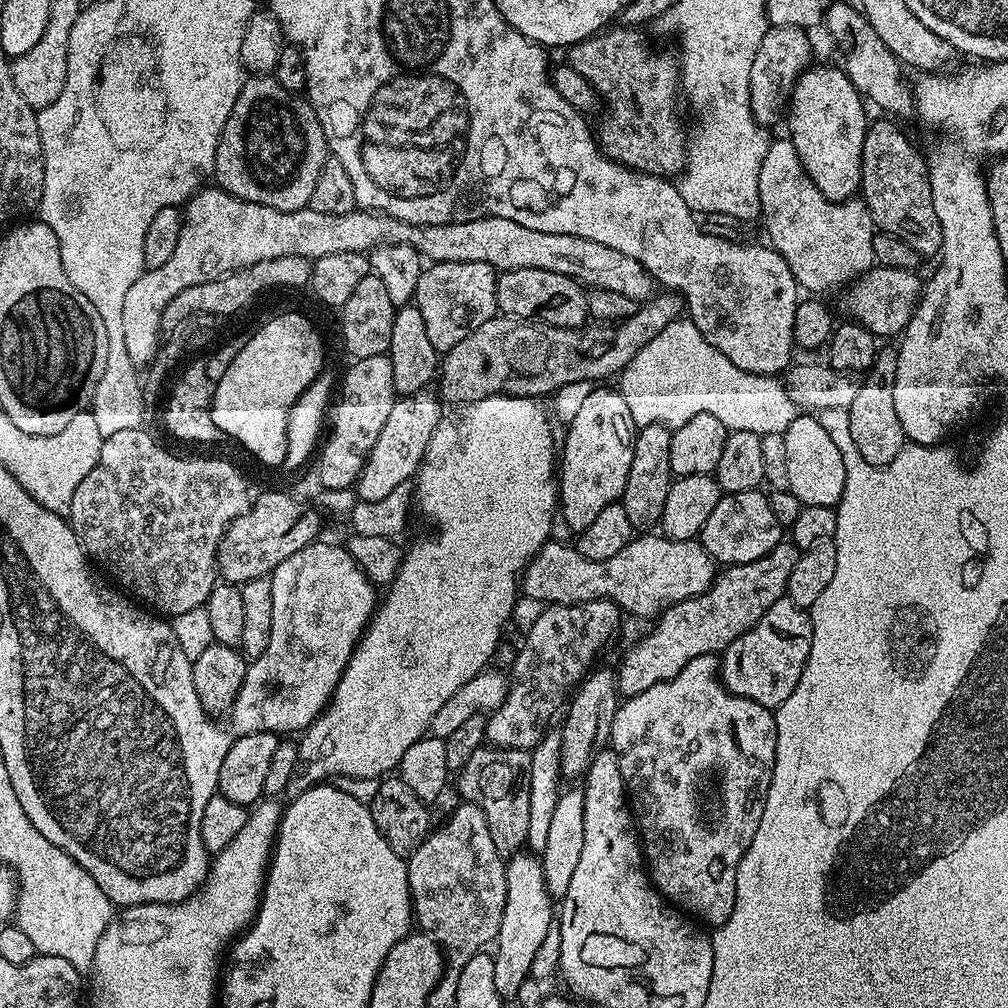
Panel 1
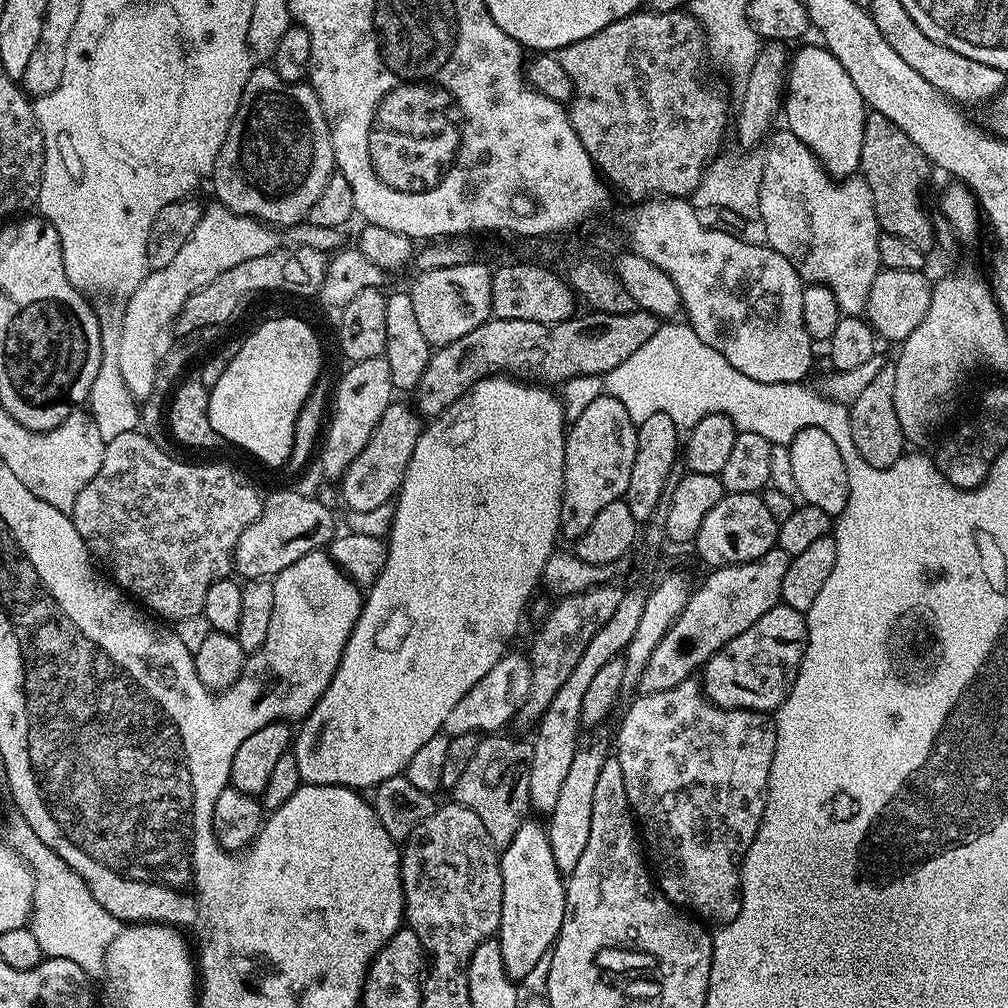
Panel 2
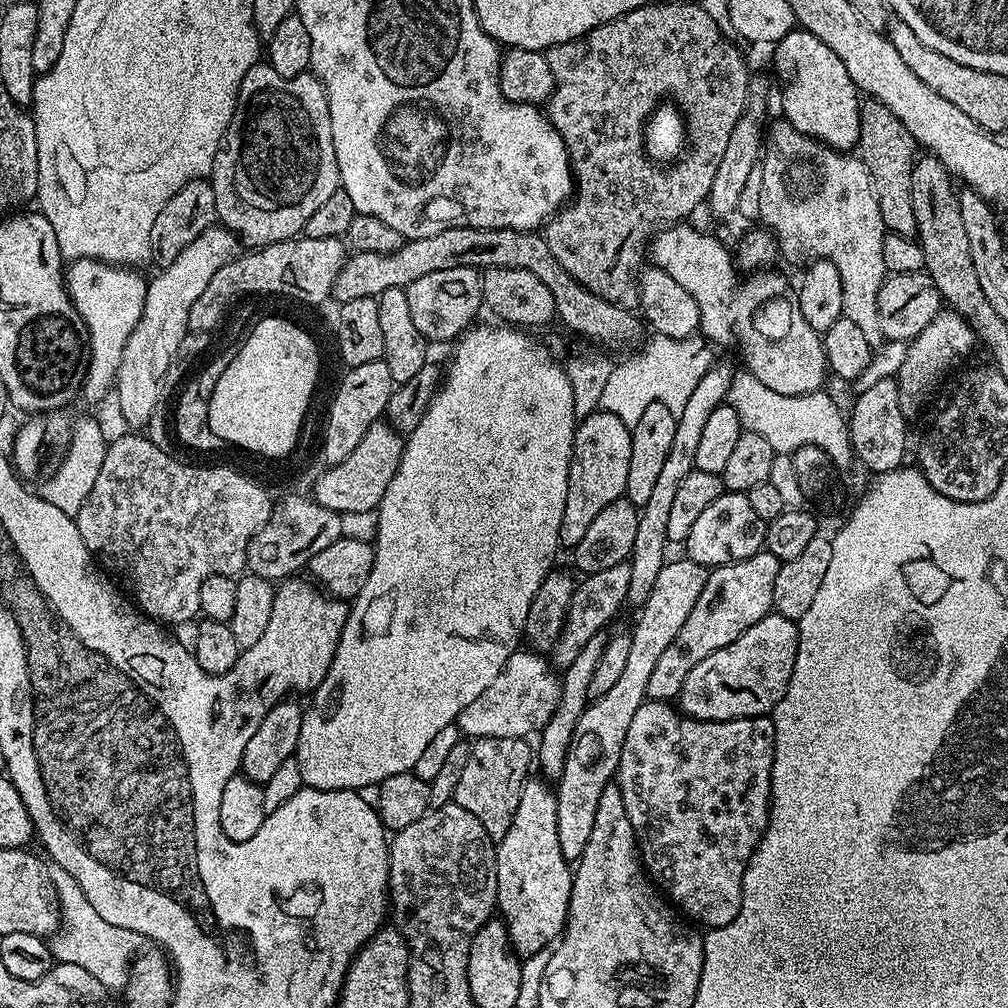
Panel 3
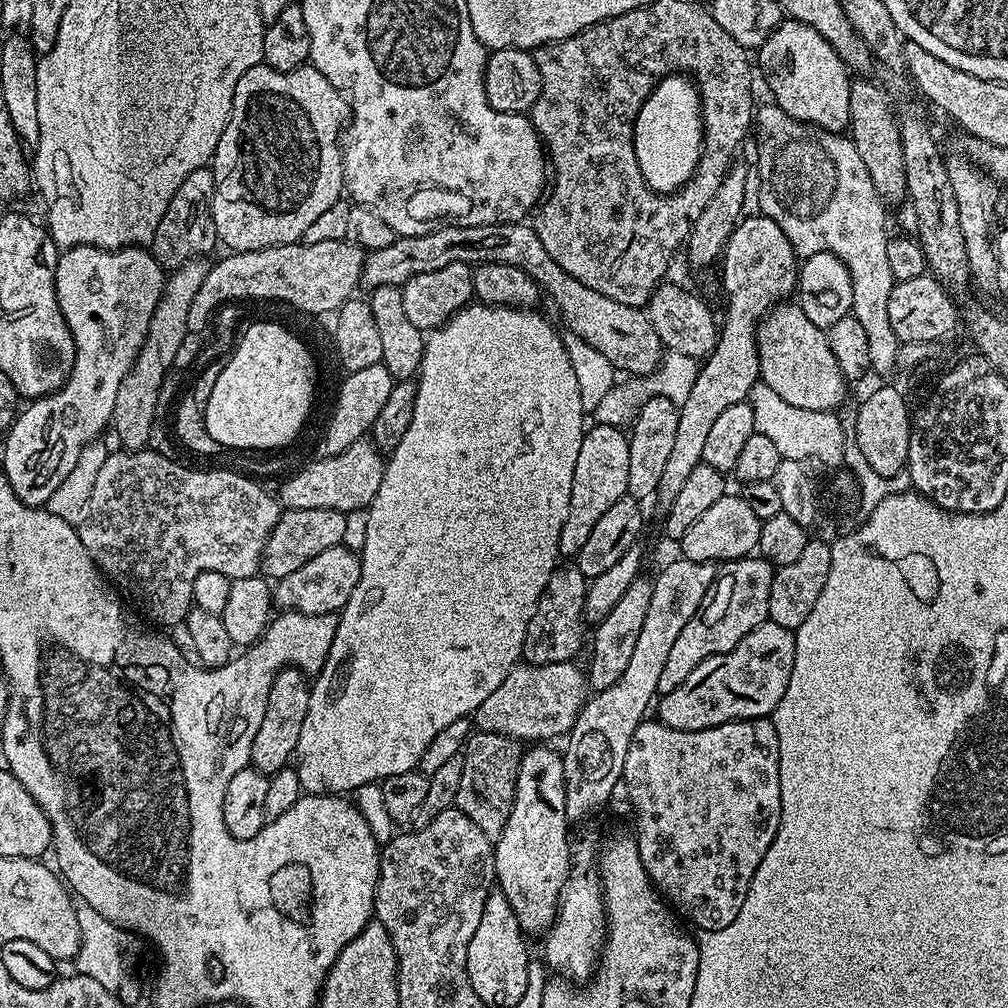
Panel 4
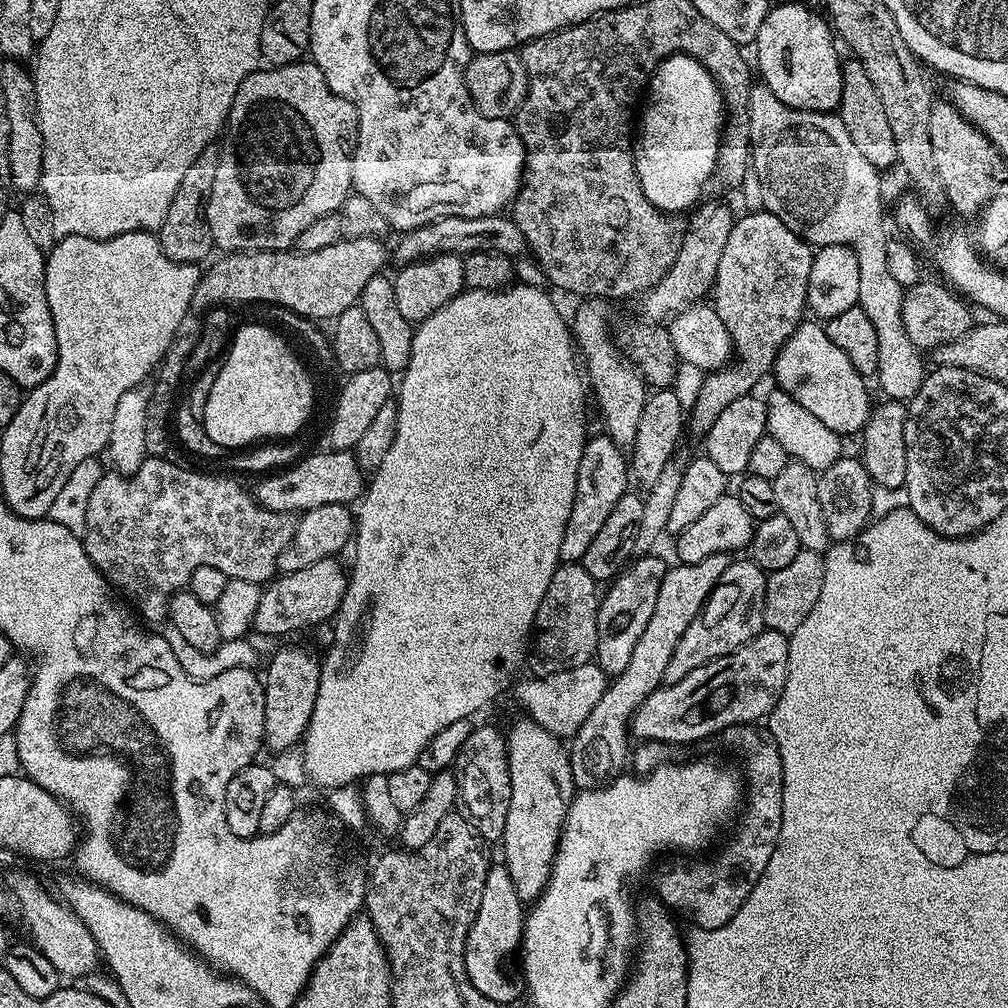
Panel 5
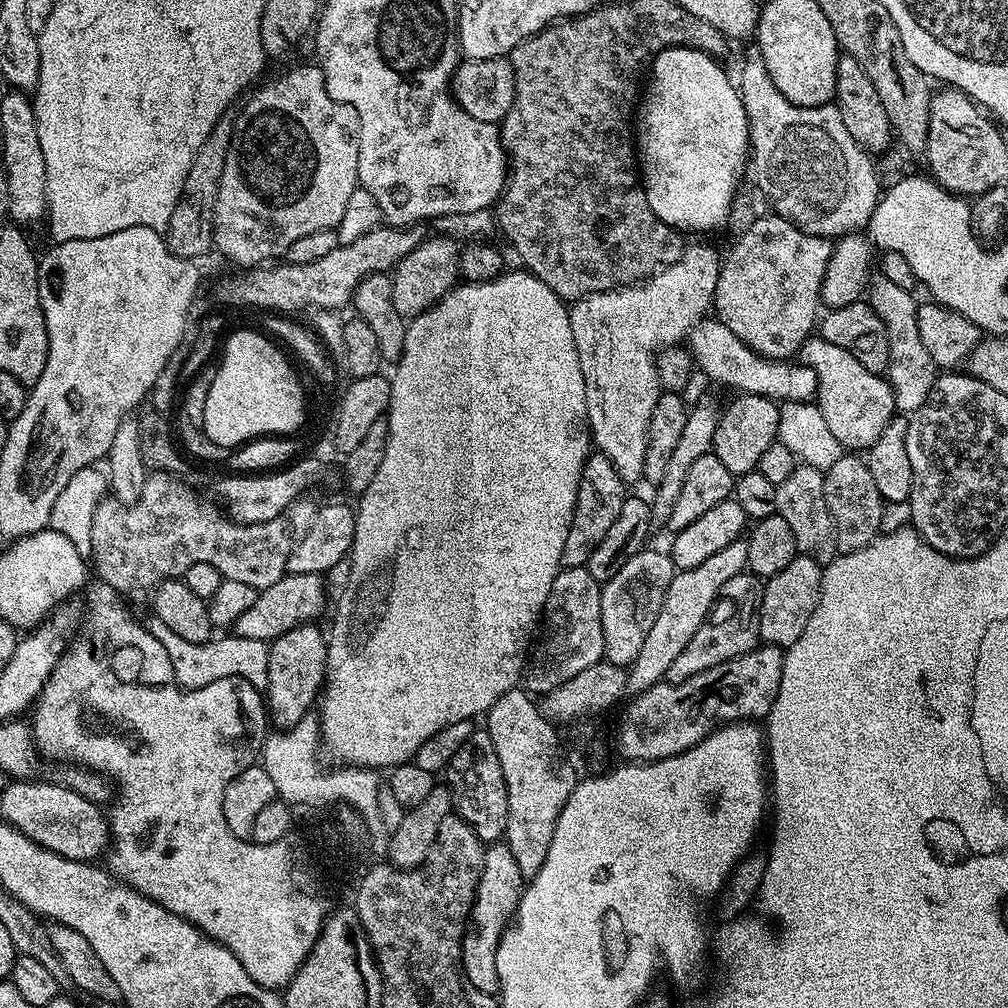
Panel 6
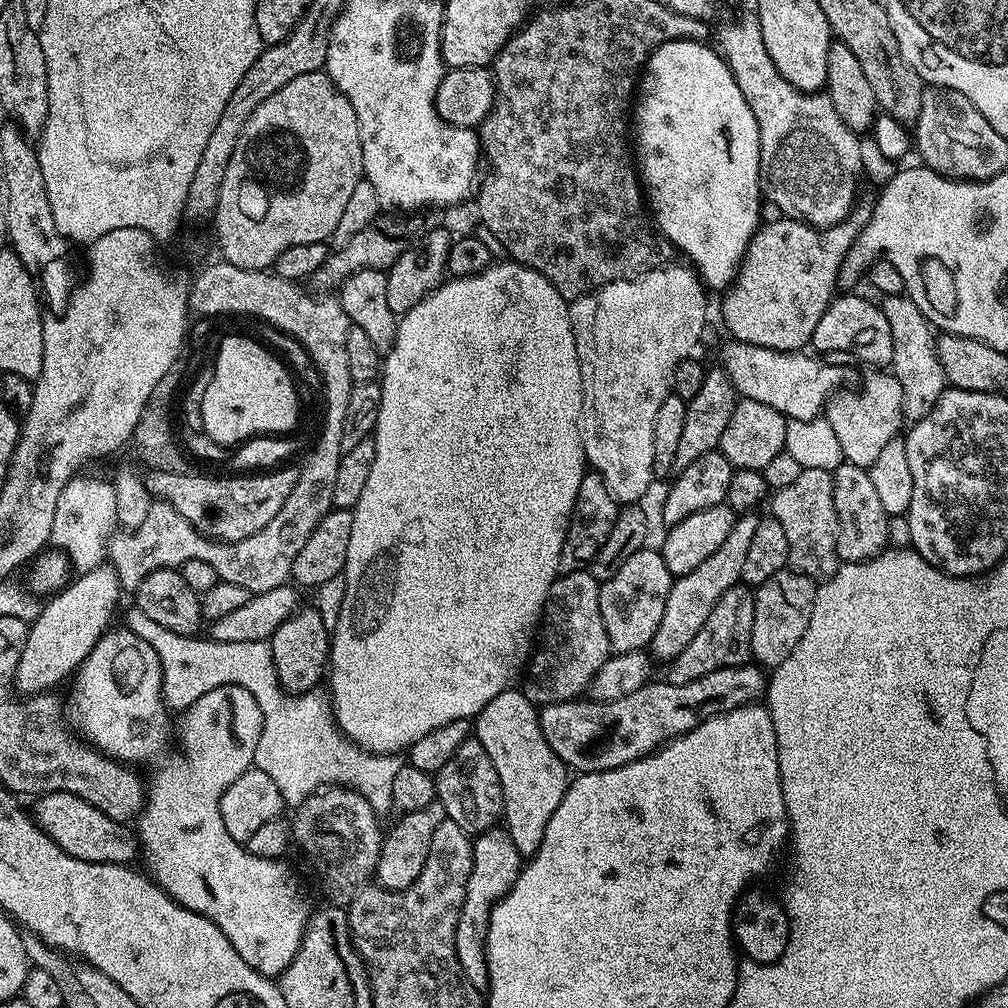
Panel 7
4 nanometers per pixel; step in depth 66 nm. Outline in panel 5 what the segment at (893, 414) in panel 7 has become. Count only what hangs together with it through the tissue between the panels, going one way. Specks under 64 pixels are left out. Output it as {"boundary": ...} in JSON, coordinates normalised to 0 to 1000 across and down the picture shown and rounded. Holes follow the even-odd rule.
{"boundary":[[[796,319],[784,331],[782,338],[774,344],[768,362],[768,374],[773,388],[782,390],[792,398],[812,419],[823,423],[834,435],[841,435],[856,430],[857,420],[867,404],[867,396],[861,390],[858,374],[847,367],[847,359],[839,355],[839,350],[832,343],[827,343],[819,331],[817,321]]]}

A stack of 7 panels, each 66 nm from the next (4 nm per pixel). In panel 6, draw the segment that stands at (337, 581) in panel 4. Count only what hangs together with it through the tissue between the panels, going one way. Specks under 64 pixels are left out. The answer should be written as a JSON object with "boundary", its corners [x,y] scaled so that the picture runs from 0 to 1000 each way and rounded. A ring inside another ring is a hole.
{"boundary":[[[286,567],[280,573],[276,573],[272,581],[257,584],[252,593],[252,601],[248,601],[248,605],[243,605],[240,613],[236,613],[232,620],[233,630],[269,637],[284,629],[284,625],[292,625],[292,621],[316,616],[316,611],[320,609],[321,602],[325,599],[321,575],[320,570]]]}

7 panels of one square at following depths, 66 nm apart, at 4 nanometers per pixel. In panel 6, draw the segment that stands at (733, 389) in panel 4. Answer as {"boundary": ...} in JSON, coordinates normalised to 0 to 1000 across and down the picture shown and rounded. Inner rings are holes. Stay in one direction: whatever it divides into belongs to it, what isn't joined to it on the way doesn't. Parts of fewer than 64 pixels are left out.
{"boundary":[[[769,212],[754,214],[726,242],[722,254],[717,255],[714,275],[710,285],[708,310],[713,317],[744,347],[762,357],[785,358],[794,344],[807,332],[814,309],[813,289],[815,276],[819,276],[819,260],[823,260],[826,239],[820,234],[805,234],[792,224],[780,220],[780,216]]]}

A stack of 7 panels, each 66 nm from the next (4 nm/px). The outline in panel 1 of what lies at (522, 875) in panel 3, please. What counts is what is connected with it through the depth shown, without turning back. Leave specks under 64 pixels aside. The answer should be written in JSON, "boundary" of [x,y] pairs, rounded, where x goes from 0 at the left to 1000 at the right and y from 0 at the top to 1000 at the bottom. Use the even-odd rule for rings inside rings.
{"boundary":[[[535,868],[517,877],[505,876],[502,899],[498,907],[498,919],[490,934],[490,978],[501,992],[512,989],[520,980],[520,971],[532,956],[536,939],[544,933],[544,924],[550,921],[550,893],[540,884]],[[549,897],[549,901],[548,901]]]}

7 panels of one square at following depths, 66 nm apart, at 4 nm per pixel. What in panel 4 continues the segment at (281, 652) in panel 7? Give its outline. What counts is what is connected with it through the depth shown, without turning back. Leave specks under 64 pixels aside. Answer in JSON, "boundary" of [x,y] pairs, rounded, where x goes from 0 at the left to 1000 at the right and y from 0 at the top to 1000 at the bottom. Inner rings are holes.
{"boundary":[[[282,663],[272,673],[268,692],[264,696],[264,708],[260,708],[260,720],[256,720],[256,724],[248,730],[249,761],[266,770],[287,761],[288,755],[296,745],[296,732],[300,729],[300,716],[304,712],[304,703],[308,700],[309,688],[307,672],[295,663]]]}

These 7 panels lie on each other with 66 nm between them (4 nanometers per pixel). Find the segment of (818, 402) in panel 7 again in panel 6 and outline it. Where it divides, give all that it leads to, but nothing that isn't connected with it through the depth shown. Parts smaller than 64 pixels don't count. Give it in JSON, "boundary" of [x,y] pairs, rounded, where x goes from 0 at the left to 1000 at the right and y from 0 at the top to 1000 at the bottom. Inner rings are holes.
{"boundary":[[[699,315],[687,324],[681,338],[681,344],[687,351],[691,366],[694,365],[710,381],[719,381],[722,385],[730,385],[731,390],[744,393],[758,393],[761,397],[799,400],[805,398],[810,391],[810,372],[793,359],[762,357],[744,347],[713,315]]]}

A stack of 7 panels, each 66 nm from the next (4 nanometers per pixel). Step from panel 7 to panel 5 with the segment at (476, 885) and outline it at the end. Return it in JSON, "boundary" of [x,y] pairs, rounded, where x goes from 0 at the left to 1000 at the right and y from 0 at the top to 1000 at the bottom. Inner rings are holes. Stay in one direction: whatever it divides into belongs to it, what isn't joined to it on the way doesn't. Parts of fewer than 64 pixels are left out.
{"boundary":[[[489,856],[482,867],[482,880],[478,883],[478,896],[474,898],[474,907],[466,919],[466,927],[462,927],[460,953],[462,954],[462,966],[470,978],[470,982],[474,982],[474,986],[486,990],[486,994],[490,994],[494,998],[508,996],[515,988],[516,991],[518,988],[517,977],[514,975],[514,972],[514,977],[512,977],[511,970],[500,961],[500,955],[502,955],[511,944],[513,947],[514,941],[517,939],[520,932],[521,912],[522,897],[521,894],[514,891],[514,883],[510,883],[510,875],[506,871],[506,863],[502,863],[499,856]]]}

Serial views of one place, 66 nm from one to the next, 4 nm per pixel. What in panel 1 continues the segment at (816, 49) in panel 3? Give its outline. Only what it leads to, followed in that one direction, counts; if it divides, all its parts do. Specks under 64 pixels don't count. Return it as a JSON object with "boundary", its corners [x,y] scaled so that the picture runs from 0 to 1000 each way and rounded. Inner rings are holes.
{"boundary":[[[803,66],[788,85],[780,112],[781,134],[800,173],[817,195],[827,200],[844,198],[853,190],[855,141],[863,122],[863,115],[857,112],[859,99],[836,66],[810,66]]]}

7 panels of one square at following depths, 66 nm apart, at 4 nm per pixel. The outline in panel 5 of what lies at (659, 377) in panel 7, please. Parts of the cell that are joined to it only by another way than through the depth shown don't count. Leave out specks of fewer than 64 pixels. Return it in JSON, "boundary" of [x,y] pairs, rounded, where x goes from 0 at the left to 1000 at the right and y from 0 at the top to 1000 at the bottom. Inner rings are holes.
{"boundary":[[[718,202],[697,206],[689,211],[690,223],[680,229],[677,248],[673,248],[673,256],[669,256],[669,264],[665,264],[665,268],[651,281],[650,286],[638,295],[644,318],[658,318],[683,305],[684,302],[697,299],[710,281],[712,259],[716,256],[716,247],[720,245],[720,236],[724,236],[728,213],[726,214],[725,208]],[[595,300],[576,302],[579,303],[572,308],[571,314],[566,314],[565,317],[569,340],[577,354],[578,364],[581,366],[581,377],[585,382],[586,392],[587,389],[591,392],[591,401],[595,404],[596,415],[599,416],[598,428],[610,440],[623,446],[630,438],[633,417],[645,389],[641,384],[639,374],[623,360],[618,352],[609,348],[608,338],[607,341],[603,338],[603,317],[599,314],[598,306],[600,303]],[[607,345],[609,350],[607,350]]]}

